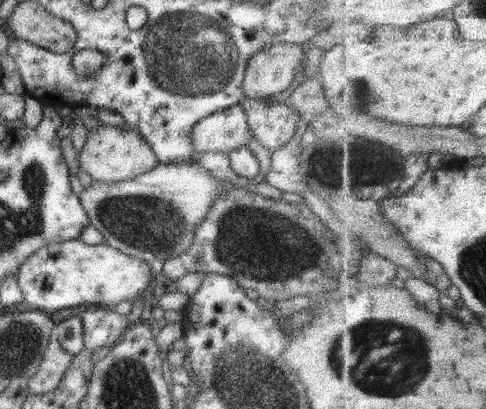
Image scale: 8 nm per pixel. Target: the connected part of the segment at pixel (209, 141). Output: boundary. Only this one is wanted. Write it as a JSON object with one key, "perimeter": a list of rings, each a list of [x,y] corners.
{"perimeter":[[[242,105],[215,112],[192,128],[194,151],[230,153],[240,146],[248,147],[253,133]]]}

